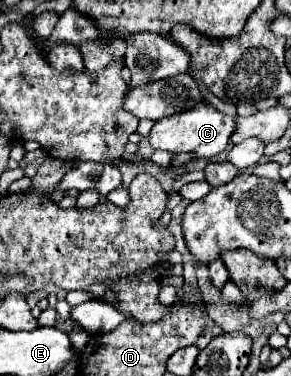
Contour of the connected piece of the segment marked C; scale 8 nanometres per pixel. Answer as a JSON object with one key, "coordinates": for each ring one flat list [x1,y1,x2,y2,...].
{"coordinates":[[202,102,186,112,178,112,174,116,158,120,150,132,150,144,156,150,170,150,174,154,190,152,196,158,212,158,226,150,230,136,234,134,234,124,236,124,234,116,226,116,212,108,210,104]]}

